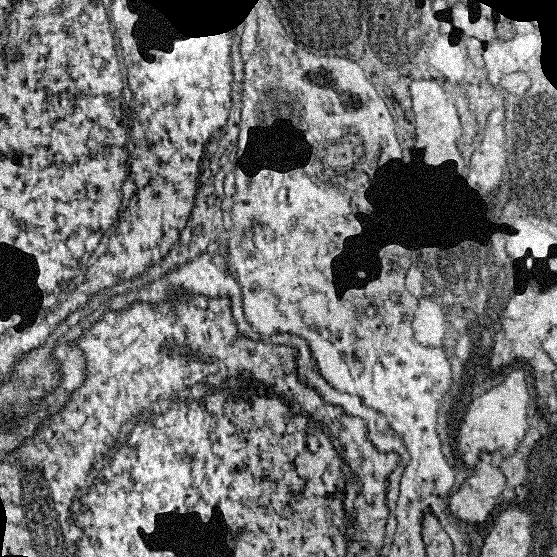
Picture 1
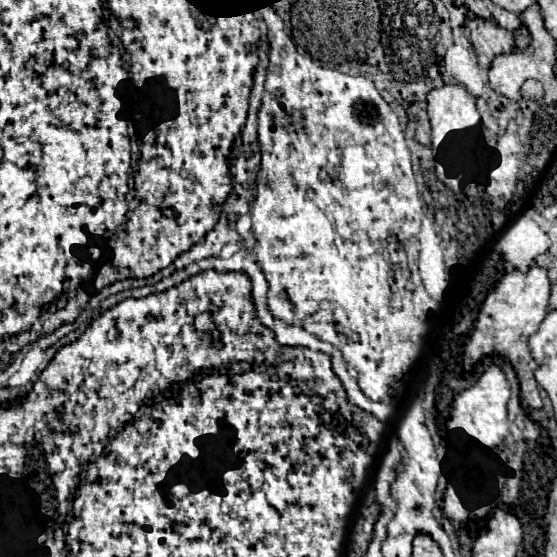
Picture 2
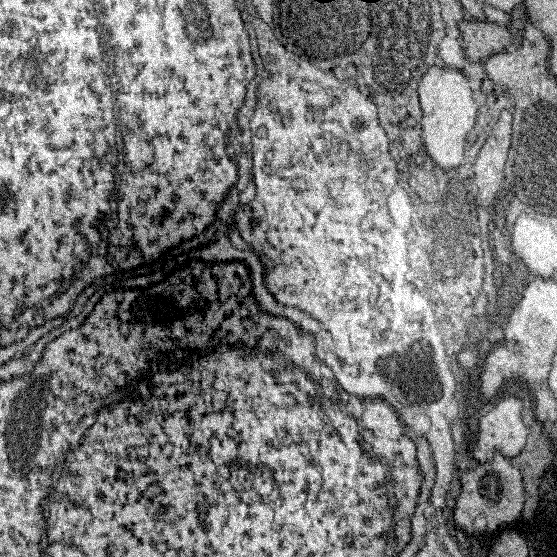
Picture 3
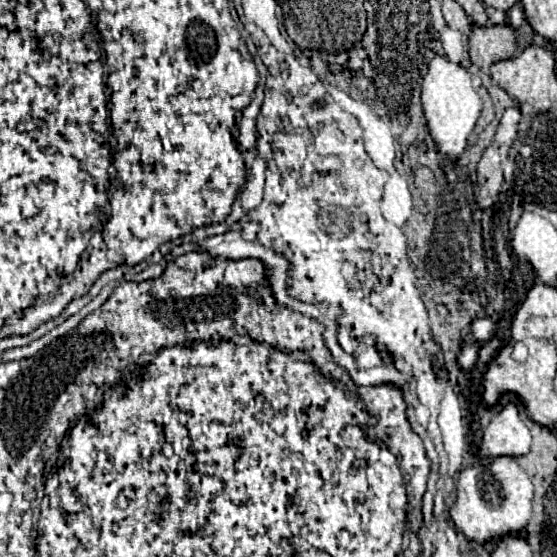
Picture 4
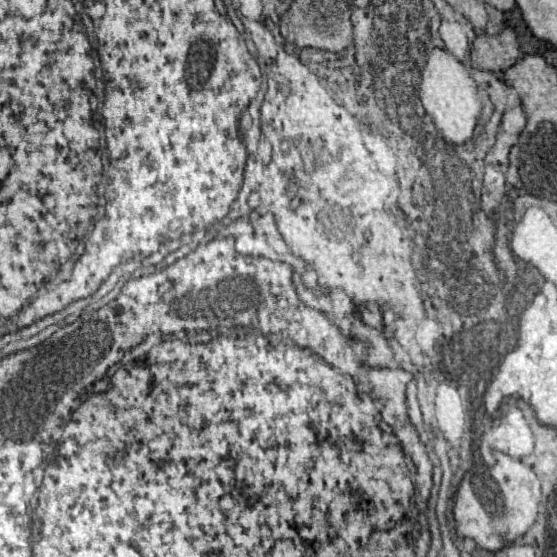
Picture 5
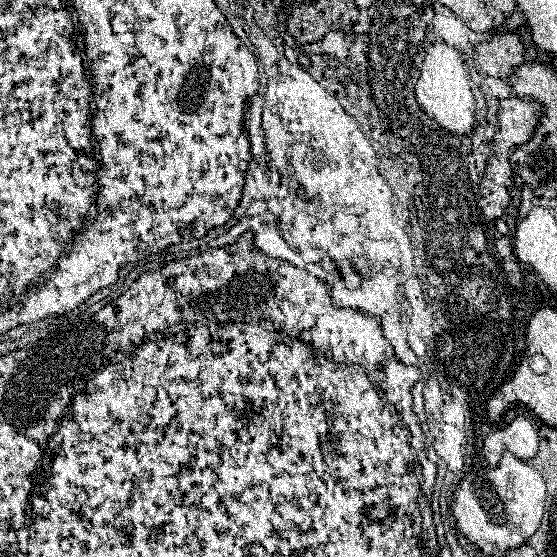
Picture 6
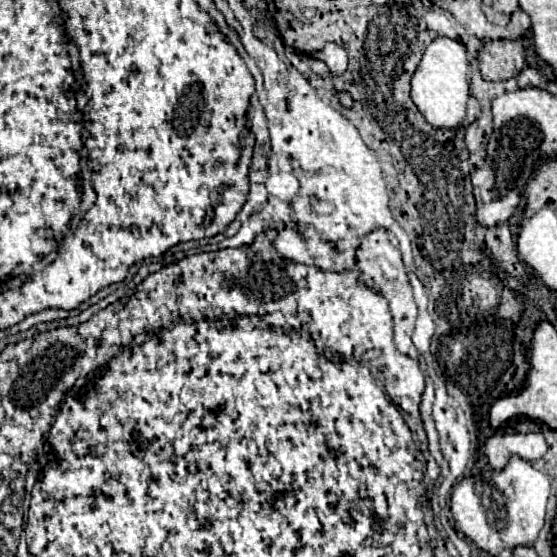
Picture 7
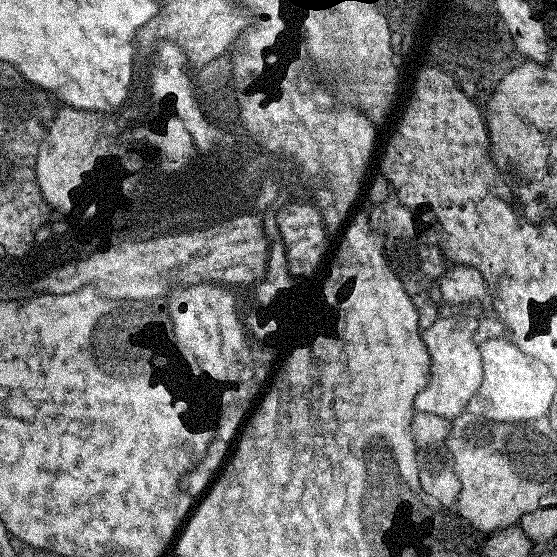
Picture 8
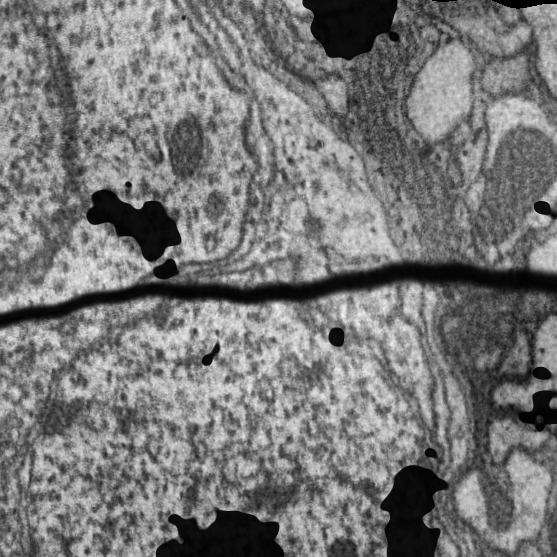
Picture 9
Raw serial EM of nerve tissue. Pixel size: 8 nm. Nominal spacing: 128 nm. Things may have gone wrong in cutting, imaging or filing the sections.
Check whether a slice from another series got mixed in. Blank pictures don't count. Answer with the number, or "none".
8

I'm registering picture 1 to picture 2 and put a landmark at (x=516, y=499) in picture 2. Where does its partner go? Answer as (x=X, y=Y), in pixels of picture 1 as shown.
(x=527, y=505)

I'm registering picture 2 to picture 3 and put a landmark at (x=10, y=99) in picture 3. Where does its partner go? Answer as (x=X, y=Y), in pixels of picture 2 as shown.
(x=15, y=102)

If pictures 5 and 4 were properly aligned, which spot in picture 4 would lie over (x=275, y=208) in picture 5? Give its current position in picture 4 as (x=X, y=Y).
(x=275, y=208)

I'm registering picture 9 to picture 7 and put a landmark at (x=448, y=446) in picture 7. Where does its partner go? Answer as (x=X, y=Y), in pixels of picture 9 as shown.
(x=447, y=430)

